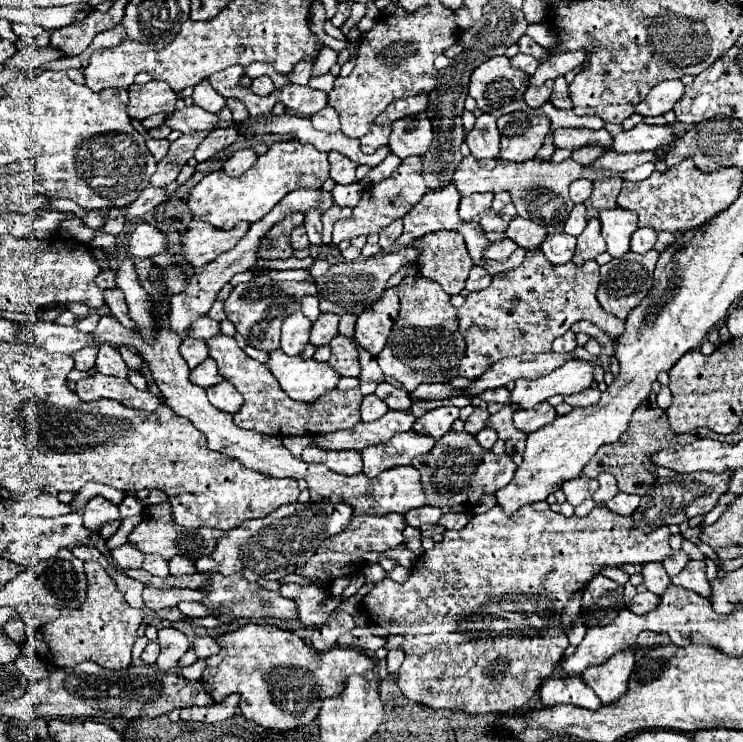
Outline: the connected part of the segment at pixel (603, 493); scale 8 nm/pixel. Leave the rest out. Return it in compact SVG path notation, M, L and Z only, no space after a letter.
M599 473L597 481L599 481L601 487L599 487L599 491L593 495L595 501L609 501L609 499L613 499L613 497L619 493L617 481L615 481L615 477L611 477L611 473Z

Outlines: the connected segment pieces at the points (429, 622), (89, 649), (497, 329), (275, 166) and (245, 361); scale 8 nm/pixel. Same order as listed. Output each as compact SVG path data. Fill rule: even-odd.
M497 505L481 515L475 515L461 531L445 531L443 533L443 541L435 543L435 547L431 551L425 551L423 555L419 555L415 567L411 567L411 575L405 583L395 583L393 579L385 577L383 581L379 581L361 601L367 617L379 625L379 627L387 627L389 635L403 635L405 643L403 643L403 653L405 653L405 661L399 667L397 673L397 685L399 691L403 693L403 697L407 697L409 701L427 705L431 709L459 709L471 715L477 713L507 713L507 711L515 711L523 705L529 703L529 699L535 695L535 691L539 689L541 681L547 679L555 667L559 665L559 661L565 655L565 649L569 645L567 635L563 633L559 615L563 613L567 601L571 599L573 593L585 589L589 585L589 581L593 577L599 575L599 571L603 567L621 567L625 563L649 563L649 561L663 561L665 555L671 553L669 547L669 527L659 527L651 533L643 533L639 529L633 529L633 521L631 517L625 515L617 515L611 513L609 509L603 507L595 507L587 517L565 517L561 513L555 511L535 511L533 507L523 507L519 513L515 513L515 517L507 517Z
M97 561L85 563L87 599L83 609L61 611L59 619L47 623L35 637L29 639L31 649L53 663L55 667L73 667L81 661L95 661L101 667L121 669L131 665L131 647L137 639L137 629L143 623L143 609L133 609L125 603L115 581Z
M529 251L519 267L495 275L485 291L471 293L457 309L459 331L467 343L467 353L461 361L461 375L477 379L503 357L547 353L553 339L567 333L571 325L581 319L595 323L617 339L623 333L625 323L597 303L597 287L599 265L595 261L583 265L575 265L573 261L553 265L545 259L543 251Z
M295 139L275 143L265 155L259 155L255 165L239 177L231 177L225 171L213 171L205 175L187 197L187 207L195 219L211 223L215 229L229 231L239 221L257 223L263 219L287 193L299 187L321 187L329 177L327 153L315 151L311 145L303 145Z
M223 333L211 337L205 341L209 347L209 355L217 361L219 373L231 381L239 393L245 397L243 407L239 413L235 413L233 421L241 429L251 429L267 435L277 435L277 437L287 437L287 435L309 435L309 433L331 433L331 431L341 431L341 429L353 429L359 421L359 407L361 407L361 391L359 389L349 389L349 391L339 391L333 389L331 393L325 393L313 403L299 403L287 397L275 377L269 375L269 369L247 357L243 349L237 347L237 341L233 337L227 337Z

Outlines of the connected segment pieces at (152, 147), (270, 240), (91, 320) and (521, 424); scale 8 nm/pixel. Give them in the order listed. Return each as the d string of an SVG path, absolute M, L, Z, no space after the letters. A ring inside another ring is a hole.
M145 129L145 133L143 133L143 137L145 137L147 149L151 151L151 155L153 155L157 161L161 161L161 159L167 155L167 151L169 151L169 141L167 141L167 139L153 139L153 137L149 137L149 135L147 135L147 129Z
M293 213L293 215L287 215L277 225L273 225L271 231L259 243L257 257L259 259L287 259L287 257L293 257L289 235L295 227L299 227L303 223L303 219L305 217L301 213Z
M91 311L87 317L83 317L83 319L77 321L77 329L83 329L83 331L91 333L91 331L97 329L97 323L99 323L99 313Z
M543 403L531 411L515 411L513 425L523 433L533 433L545 425L549 425L557 417L555 409L549 403Z

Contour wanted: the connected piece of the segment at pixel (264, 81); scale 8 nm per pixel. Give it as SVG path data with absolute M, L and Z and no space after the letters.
M257 77L257 79L253 79L250 88L255 94L260 96L268 96L275 91L275 85L269 77Z

